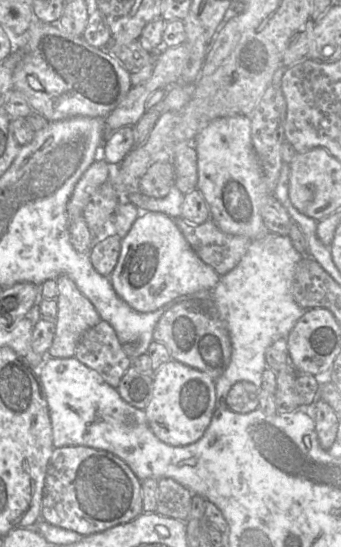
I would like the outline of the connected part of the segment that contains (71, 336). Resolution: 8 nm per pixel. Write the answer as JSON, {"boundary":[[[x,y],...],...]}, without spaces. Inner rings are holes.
{"boundary":[[[61,275],[56,281],[58,313],[48,357],[71,358],[75,356],[80,337],[100,322],[101,318],[93,304],[80,292],[72,279]]]}

